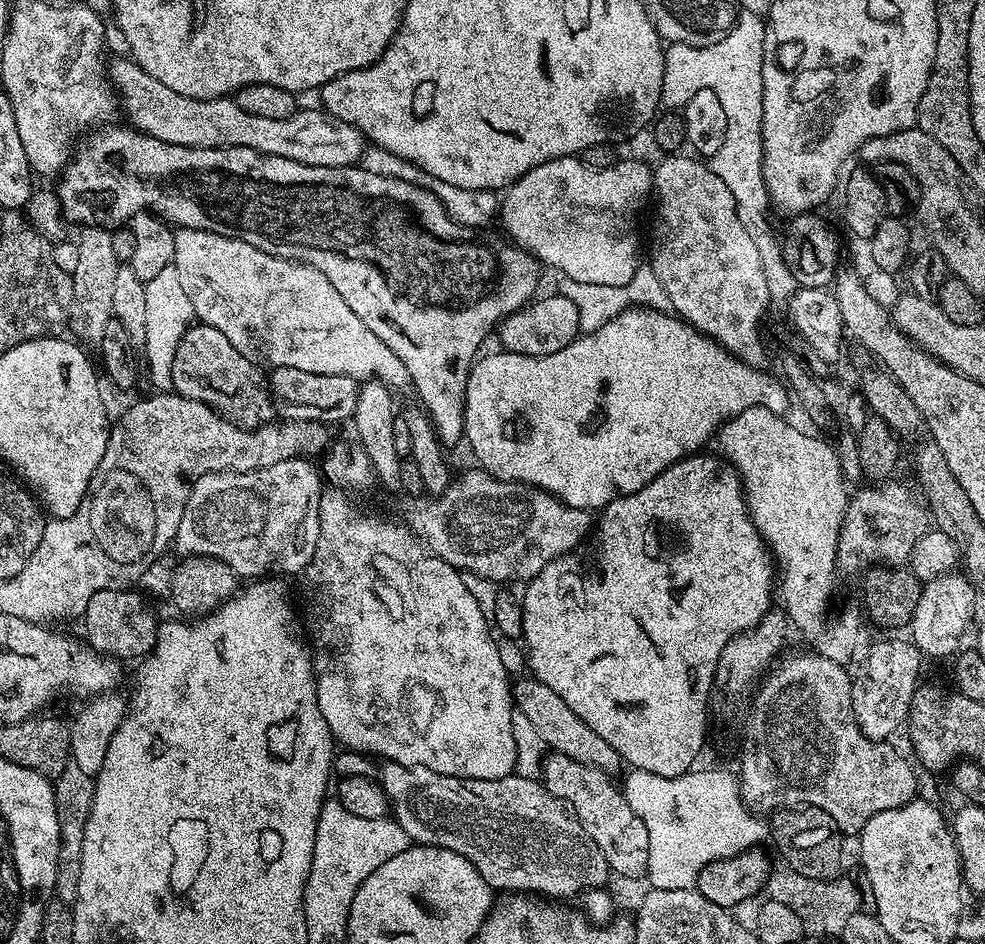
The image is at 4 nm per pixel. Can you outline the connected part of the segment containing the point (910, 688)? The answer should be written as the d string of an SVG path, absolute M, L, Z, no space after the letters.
M886 638L876 641L868 650L862 668L855 673L851 688L851 708L854 710L855 722L862 734L872 741L887 741L899 727L905 725L909 710L912 708L913 694L920 684L920 666L924 662L924 656L915 647L912 641L902 638Z

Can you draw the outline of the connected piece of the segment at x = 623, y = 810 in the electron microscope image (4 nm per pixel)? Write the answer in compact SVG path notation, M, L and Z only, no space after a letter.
M552 752L545 755L543 761L542 783L551 796L563 800L573 816L586 830L586 834L596 843L598 850L606 858L609 869L628 880L647 877L650 862L650 834L646 834L646 826L642 818L630 810L630 802L626 802L621 785L616 784L609 773L589 764L576 762L574 758L566 758L566 754Z

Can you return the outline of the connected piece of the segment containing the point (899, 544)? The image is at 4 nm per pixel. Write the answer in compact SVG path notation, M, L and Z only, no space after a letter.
M896 478L887 482L872 482L857 487L855 491L851 493L838 534L837 573L841 577L859 577L873 566L907 565L912 559L918 538L930 531L930 513L927 507L918 496L916 501L915 494L899 484Z

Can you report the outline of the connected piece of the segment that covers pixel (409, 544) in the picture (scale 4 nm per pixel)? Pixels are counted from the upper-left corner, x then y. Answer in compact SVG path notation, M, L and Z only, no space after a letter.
M325 491L321 495L318 542L314 546L314 558L310 558L303 570L304 581L300 584L300 600L304 603L302 624L310 641L318 710L322 710L326 726L330 726L333 741L340 743L341 740L343 747L353 752L365 753L372 758L381 756L381 761L393 760L405 764L407 768L426 766L438 774L457 776L463 780L493 780L511 776L516 771L516 746L511 725L514 709L512 684L508 680L507 670L504 669L500 648L492 641L494 632L490 621L482 614L478 602L474 602L470 590L466 590L466 582L460 569L450 566L445 560L429 552L423 540L412 533L407 523L397 520L387 520L384 516L363 512L344 492Z

